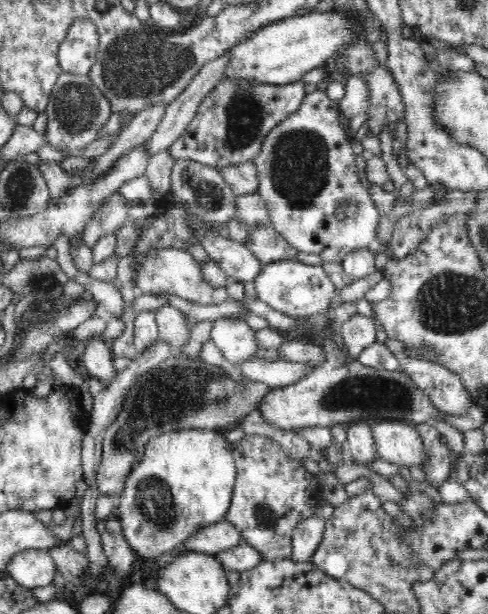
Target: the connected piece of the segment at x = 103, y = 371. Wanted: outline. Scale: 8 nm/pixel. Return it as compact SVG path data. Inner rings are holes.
M95 336L86 342L81 360L88 371L88 376L101 380L107 388L118 374L114 368L114 358L109 343L103 338Z

